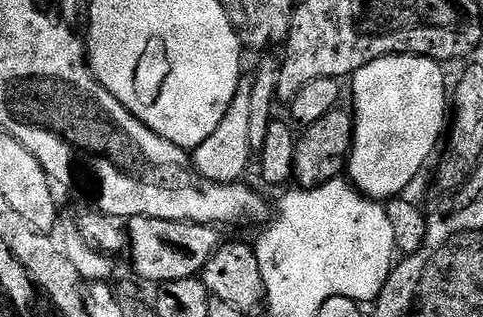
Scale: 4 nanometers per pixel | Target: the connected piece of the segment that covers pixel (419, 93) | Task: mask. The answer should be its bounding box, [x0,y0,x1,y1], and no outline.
[354,53,450,203]

